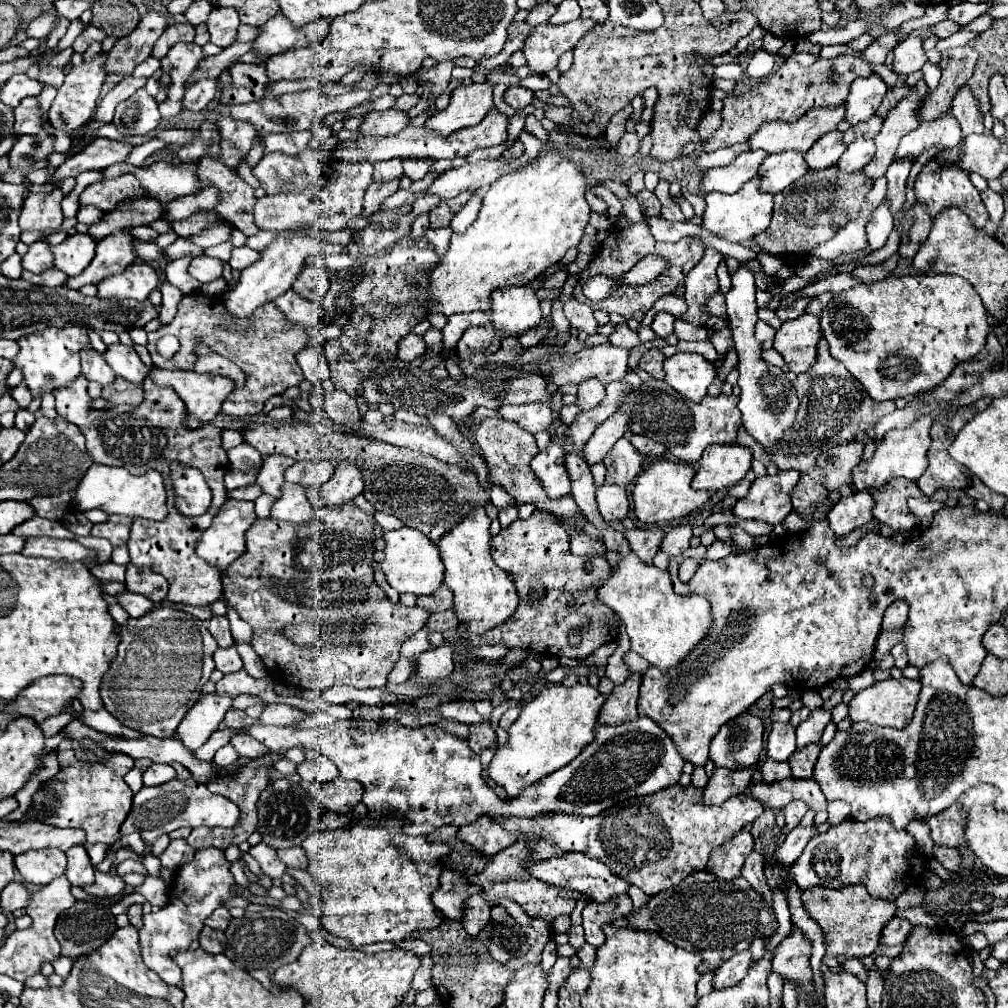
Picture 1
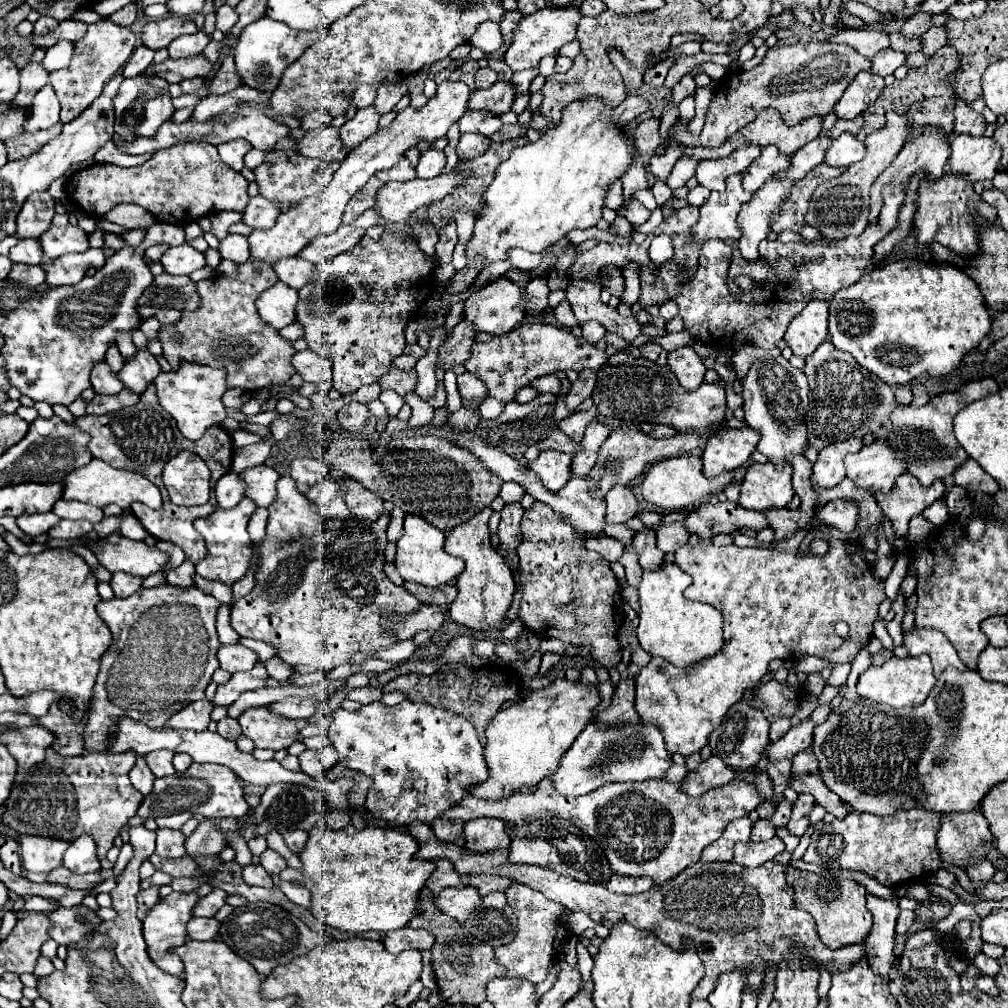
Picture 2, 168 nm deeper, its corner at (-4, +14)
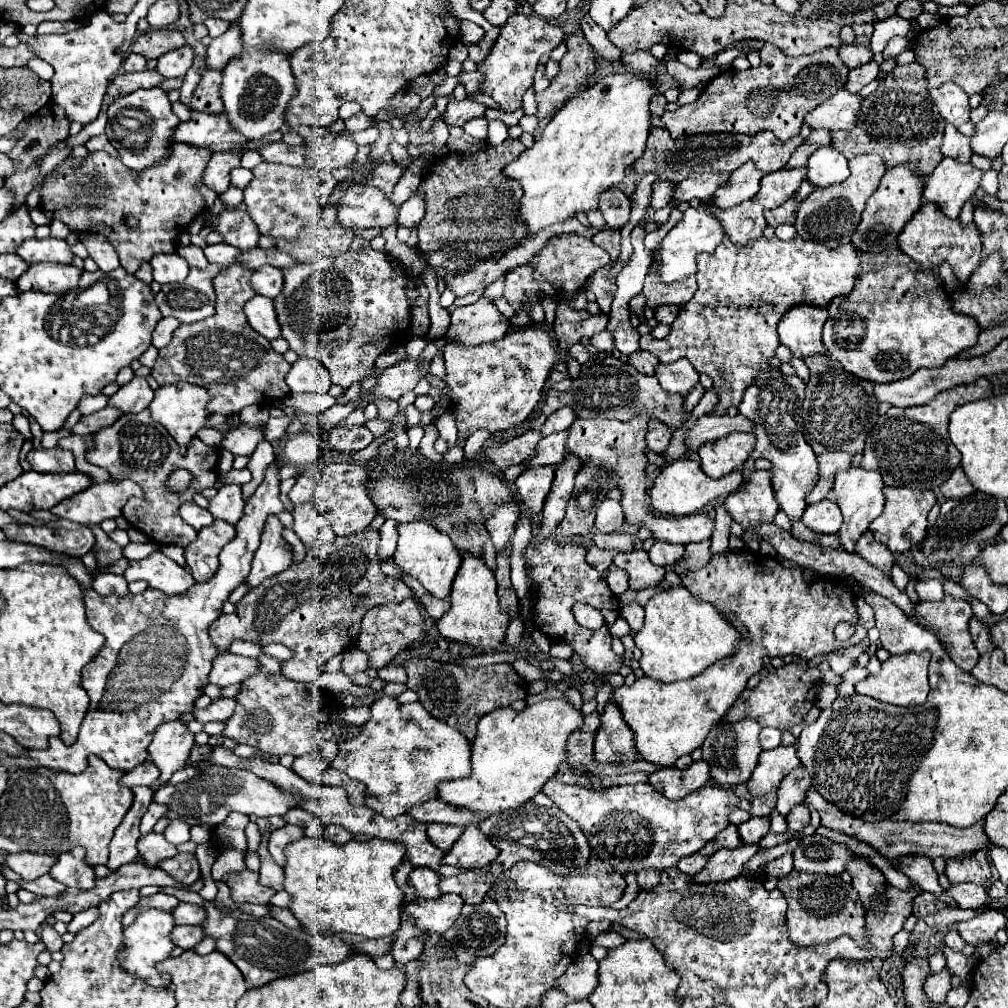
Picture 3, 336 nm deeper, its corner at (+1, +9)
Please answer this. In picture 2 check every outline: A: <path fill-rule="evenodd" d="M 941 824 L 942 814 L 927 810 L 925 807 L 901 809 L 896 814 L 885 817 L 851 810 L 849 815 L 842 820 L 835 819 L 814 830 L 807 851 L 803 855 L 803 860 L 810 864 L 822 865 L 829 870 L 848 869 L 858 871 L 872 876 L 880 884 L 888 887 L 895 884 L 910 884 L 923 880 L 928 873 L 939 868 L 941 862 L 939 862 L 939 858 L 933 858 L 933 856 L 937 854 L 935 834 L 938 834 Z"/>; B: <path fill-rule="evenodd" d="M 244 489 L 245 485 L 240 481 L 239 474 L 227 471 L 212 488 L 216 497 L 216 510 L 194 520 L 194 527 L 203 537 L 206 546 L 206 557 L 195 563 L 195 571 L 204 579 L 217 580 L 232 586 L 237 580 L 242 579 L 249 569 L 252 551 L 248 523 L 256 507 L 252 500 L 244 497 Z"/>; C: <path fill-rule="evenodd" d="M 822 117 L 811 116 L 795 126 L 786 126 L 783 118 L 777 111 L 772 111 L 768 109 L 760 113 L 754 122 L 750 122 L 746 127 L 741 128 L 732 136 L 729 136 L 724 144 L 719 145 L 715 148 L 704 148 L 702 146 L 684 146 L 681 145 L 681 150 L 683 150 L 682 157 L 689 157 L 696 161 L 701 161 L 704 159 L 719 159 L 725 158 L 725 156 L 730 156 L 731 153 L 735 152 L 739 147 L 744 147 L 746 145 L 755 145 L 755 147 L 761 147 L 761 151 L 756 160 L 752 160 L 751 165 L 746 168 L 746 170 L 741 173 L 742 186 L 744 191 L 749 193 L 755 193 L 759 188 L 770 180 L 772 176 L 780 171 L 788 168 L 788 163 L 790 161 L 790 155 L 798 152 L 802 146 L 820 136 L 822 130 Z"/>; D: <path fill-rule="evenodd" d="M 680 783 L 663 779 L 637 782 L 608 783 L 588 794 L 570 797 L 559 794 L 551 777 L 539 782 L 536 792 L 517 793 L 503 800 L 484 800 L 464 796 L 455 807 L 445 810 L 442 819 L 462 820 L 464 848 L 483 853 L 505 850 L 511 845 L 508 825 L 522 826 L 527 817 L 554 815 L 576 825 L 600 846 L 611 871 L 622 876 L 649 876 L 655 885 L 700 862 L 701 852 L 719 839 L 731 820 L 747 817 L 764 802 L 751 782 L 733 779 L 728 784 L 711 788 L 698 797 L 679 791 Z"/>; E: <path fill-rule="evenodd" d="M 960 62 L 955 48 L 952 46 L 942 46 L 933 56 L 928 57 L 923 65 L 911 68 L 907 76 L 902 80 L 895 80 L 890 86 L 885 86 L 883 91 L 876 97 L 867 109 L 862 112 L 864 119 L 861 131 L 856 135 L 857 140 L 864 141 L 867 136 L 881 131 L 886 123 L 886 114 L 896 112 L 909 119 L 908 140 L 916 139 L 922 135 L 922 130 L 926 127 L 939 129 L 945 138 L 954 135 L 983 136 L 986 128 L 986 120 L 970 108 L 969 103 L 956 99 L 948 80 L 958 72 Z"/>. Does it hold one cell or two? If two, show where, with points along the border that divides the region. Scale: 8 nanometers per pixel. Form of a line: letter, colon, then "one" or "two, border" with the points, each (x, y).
A: one
B: two, border (244, 497), (233, 507), (225, 510), (216, 509)
C: two, border (761, 147), (771, 144), (781, 154), (789, 155)
D: two, border (464, 823), (474, 817), (489, 816), (499, 817), (507, 825)
E: two, border (956, 99), (953, 109), (954, 134)

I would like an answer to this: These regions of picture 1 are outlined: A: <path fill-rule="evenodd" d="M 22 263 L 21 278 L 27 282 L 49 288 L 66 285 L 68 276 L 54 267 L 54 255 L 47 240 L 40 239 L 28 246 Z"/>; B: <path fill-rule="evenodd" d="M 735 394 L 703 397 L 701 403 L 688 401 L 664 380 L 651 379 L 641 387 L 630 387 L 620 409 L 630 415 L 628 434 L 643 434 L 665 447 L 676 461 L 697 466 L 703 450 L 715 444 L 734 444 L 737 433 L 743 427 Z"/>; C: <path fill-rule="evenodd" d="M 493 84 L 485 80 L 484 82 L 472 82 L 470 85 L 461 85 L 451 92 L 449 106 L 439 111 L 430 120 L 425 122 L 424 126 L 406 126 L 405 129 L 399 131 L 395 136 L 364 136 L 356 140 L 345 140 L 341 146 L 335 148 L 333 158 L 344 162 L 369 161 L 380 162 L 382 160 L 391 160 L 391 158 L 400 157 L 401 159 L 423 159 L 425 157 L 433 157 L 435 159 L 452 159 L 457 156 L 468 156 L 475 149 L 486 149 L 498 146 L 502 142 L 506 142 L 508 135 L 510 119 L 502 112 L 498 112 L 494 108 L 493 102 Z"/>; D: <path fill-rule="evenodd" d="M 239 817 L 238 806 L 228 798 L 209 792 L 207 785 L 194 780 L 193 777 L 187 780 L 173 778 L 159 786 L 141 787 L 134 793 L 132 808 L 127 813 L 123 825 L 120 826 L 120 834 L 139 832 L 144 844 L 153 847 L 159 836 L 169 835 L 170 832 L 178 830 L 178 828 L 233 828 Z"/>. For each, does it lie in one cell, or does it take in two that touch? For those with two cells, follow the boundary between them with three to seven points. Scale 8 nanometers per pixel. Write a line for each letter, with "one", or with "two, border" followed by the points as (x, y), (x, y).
A: two, border (53, 267), (37, 272), (24, 269)
B: one
C: two, border (494, 108), (474, 125), (456, 129), (447, 135), (442, 135), (424, 126)
D: one

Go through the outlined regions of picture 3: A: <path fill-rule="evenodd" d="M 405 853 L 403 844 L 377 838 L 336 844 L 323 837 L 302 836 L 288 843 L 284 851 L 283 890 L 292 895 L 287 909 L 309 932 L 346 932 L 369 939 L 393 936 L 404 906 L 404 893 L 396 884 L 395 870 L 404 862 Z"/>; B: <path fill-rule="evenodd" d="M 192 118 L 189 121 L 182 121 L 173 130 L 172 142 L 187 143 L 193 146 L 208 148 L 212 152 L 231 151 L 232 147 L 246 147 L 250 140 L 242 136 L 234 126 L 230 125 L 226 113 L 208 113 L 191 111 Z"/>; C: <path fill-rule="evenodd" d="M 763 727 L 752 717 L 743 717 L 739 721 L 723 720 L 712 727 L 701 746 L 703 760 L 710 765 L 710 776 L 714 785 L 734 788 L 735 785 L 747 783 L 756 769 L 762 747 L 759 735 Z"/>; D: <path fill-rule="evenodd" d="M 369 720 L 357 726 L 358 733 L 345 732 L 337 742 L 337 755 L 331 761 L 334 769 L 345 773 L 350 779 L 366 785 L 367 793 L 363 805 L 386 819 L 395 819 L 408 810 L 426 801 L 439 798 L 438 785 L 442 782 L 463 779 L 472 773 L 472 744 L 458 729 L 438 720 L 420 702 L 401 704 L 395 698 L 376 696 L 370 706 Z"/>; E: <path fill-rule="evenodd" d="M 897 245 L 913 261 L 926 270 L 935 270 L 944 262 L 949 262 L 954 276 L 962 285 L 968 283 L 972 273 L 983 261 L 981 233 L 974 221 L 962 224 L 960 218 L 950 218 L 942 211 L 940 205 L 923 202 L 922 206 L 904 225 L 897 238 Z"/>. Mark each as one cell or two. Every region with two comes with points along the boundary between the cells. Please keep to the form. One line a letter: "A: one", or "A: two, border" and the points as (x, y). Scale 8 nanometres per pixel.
A: one
B: one
C: one
D: one
E: one

